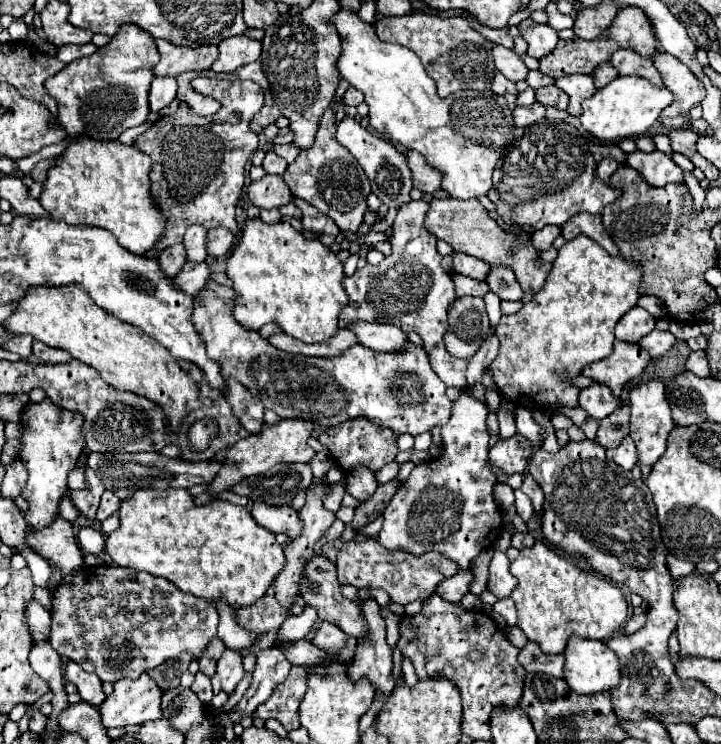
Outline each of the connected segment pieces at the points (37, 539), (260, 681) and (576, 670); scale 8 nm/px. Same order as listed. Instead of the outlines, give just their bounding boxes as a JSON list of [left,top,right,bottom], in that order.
[[25,515,83,575],[229,647,291,721],[563,637,621,695]]

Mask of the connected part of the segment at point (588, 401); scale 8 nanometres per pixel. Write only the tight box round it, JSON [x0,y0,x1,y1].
[579,383,621,419]

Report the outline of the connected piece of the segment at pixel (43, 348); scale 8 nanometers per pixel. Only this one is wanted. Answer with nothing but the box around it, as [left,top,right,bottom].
[33,341,71,363]

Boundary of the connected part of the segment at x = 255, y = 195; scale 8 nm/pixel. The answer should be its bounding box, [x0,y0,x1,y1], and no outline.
[249,175,293,209]

